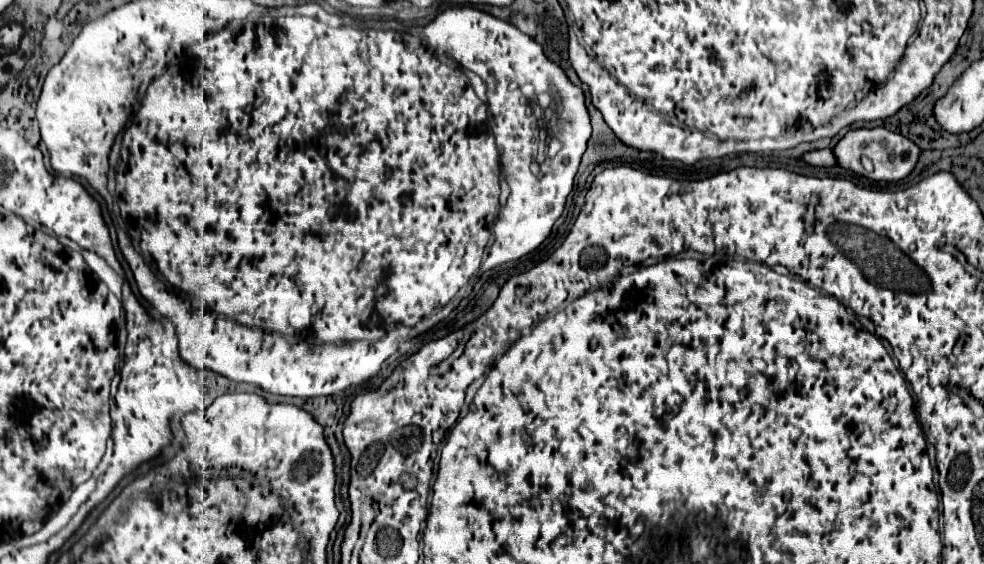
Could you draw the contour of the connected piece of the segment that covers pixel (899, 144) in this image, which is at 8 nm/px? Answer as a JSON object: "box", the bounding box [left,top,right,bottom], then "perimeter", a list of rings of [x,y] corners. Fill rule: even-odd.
{"box":[833,128,919,182],"perimeter":[[[857,128],[857,130],[849,130],[833,148],[833,154],[837,158],[837,164],[845,170],[851,170],[855,174],[861,174],[865,178],[871,180],[883,180],[883,182],[891,182],[891,180],[903,180],[905,176],[909,176],[909,172],[915,168],[915,162],[919,158],[919,146],[915,142],[911,142],[909,138],[905,138],[903,134],[897,132],[889,132],[887,128]],[[861,158],[869,158],[873,164],[873,170],[865,170],[861,164]]]}

